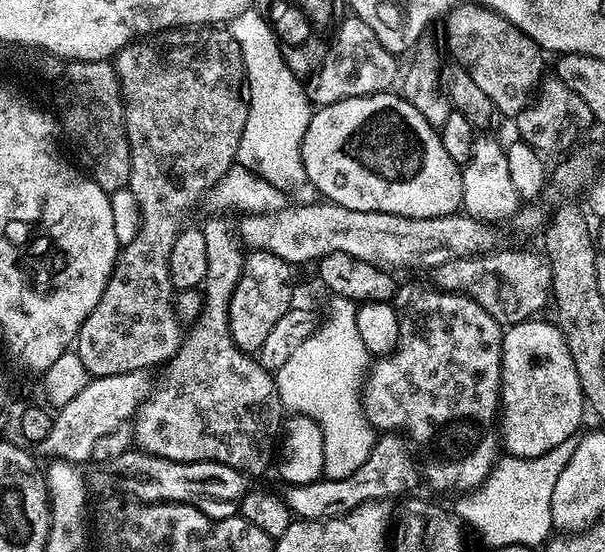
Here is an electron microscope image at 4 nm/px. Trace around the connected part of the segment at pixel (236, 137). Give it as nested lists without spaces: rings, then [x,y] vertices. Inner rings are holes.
[[[184,26],[182,28],[166,28],[164,32],[152,32],[149,36],[131,41],[122,50],[115,53],[113,63],[115,73],[119,79],[119,93],[123,95],[123,117],[127,127],[129,150],[131,151],[131,183],[129,191],[135,197],[135,207],[139,209],[139,228],[133,240],[120,247],[119,256],[115,259],[109,282],[101,294],[101,302],[97,302],[97,306],[93,306],[93,314],[89,314],[89,318],[85,318],[85,322],[79,331],[77,353],[91,378],[112,376],[113,374],[129,374],[129,370],[141,370],[142,368],[154,369],[154,364],[163,364],[166,360],[168,363],[174,357],[175,351],[182,346],[185,328],[184,325],[180,324],[175,313],[177,289],[173,287],[169,278],[169,254],[173,254],[173,242],[177,242],[179,235],[184,232],[185,225],[188,223],[186,221],[187,215],[190,214],[191,207],[206,192],[210,193],[215,185],[219,183],[219,179],[233,167],[238,142],[240,142],[242,131],[245,129],[248,110],[248,101],[243,93],[245,81],[242,52],[238,43],[231,36],[230,31],[224,30],[222,27]]]

